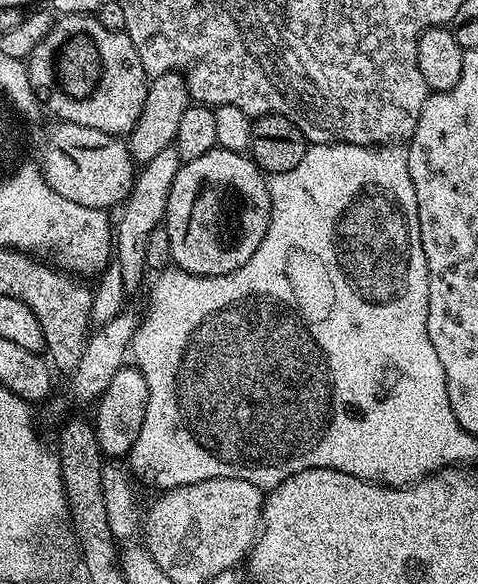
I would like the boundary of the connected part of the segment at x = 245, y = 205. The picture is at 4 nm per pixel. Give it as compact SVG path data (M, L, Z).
M217 148L206 152L206 156L198 156L198 160L181 165L178 176L174 176L174 184L170 184L170 200L166 204L162 225L170 236L172 262L187 273L214 277L242 268L242 264L258 252L258 244L262 244L271 219L272 205L264 171L247 153Z

